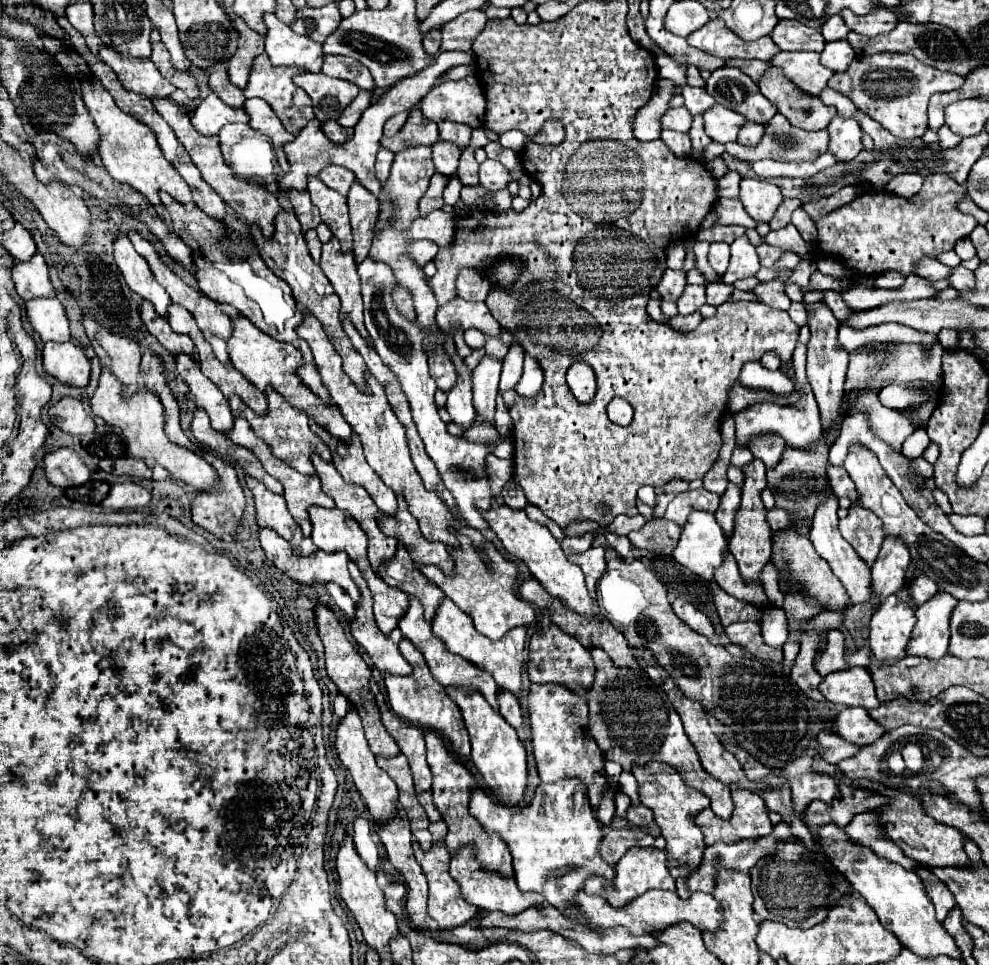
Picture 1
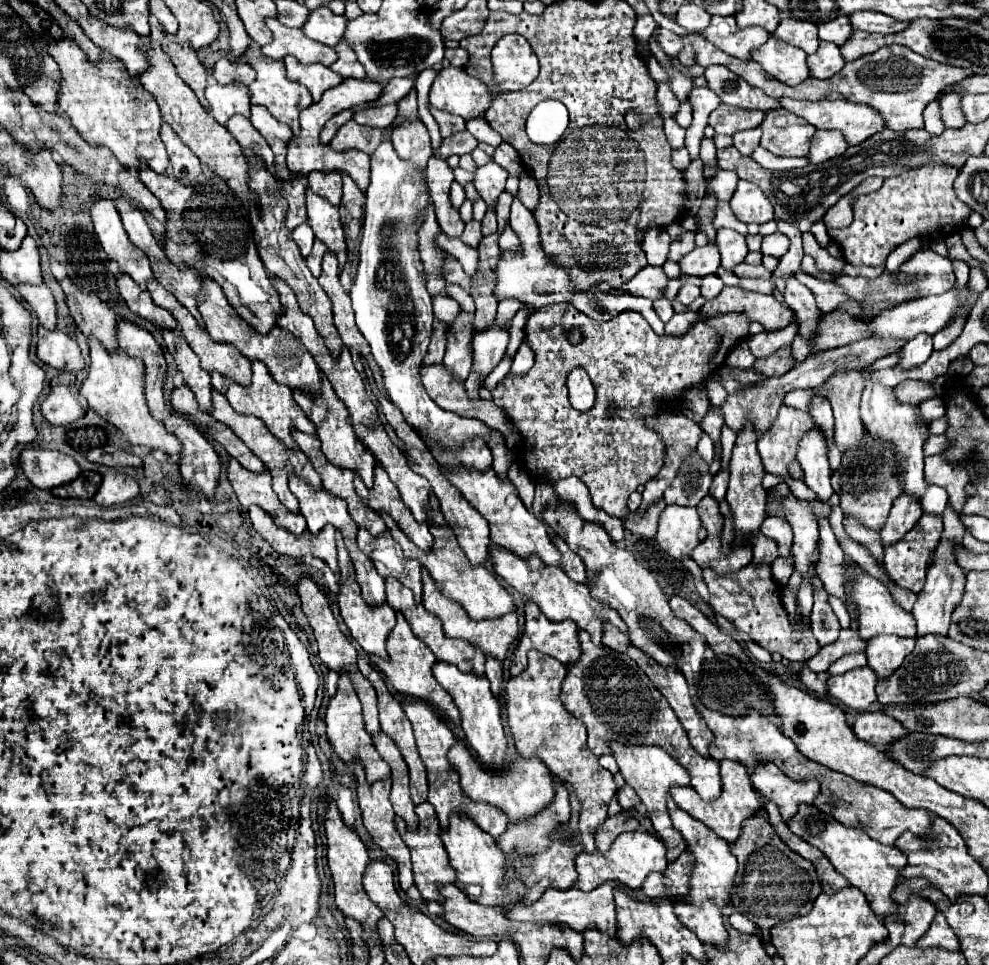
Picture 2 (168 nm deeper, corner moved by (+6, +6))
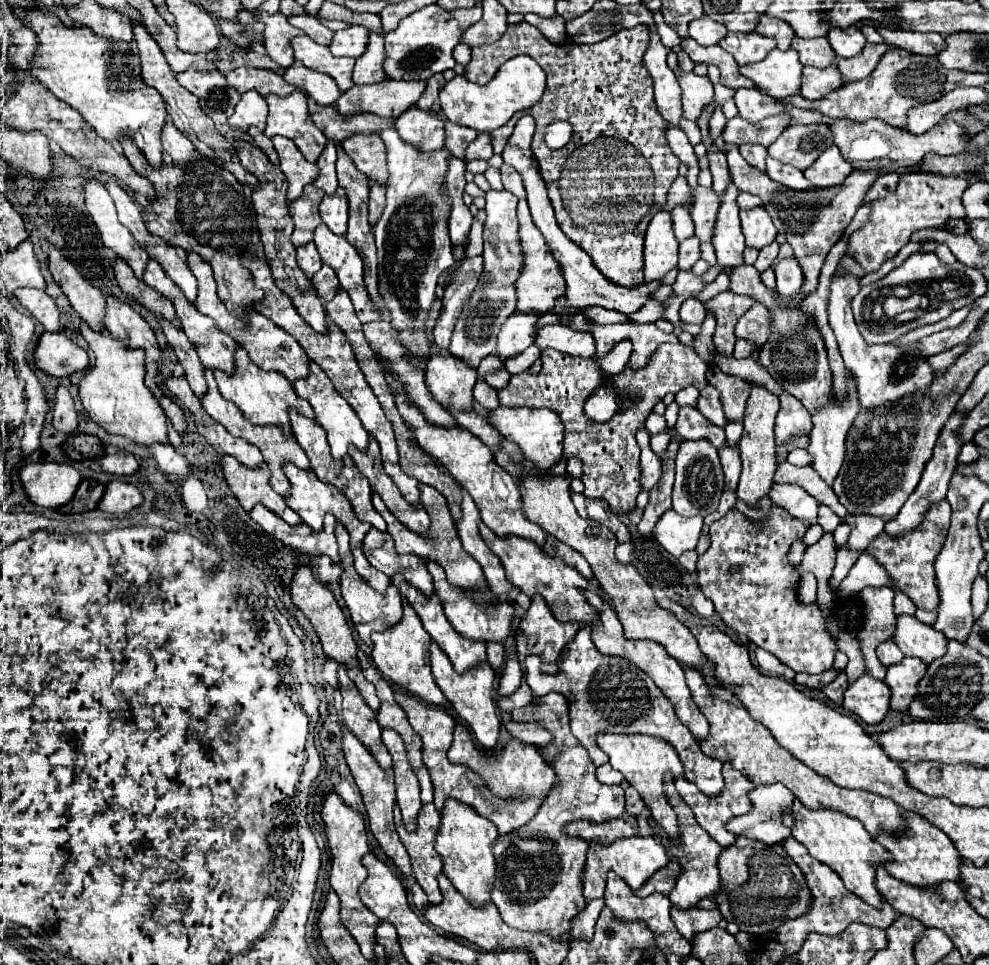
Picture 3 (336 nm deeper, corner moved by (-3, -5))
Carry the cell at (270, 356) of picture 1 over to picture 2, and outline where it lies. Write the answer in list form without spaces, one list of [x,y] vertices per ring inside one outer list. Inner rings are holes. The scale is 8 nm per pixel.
[[[203,276],[203,290],[199,294],[199,312],[207,324],[207,332],[213,340],[225,342],[225,344],[233,344],[237,346],[237,350],[247,358],[247,360],[259,360],[263,362],[273,380],[277,380],[277,384],[285,384],[289,388],[297,388],[297,390],[305,390],[309,394],[319,394],[321,388],[321,370],[317,366],[317,362],[313,360],[313,356],[305,350],[305,346],[301,344],[299,338],[291,336],[289,332],[285,332],[283,328],[273,328],[267,336],[259,334],[257,330],[253,330],[237,312],[235,308],[227,302],[223,290],[219,288],[217,282],[209,280]]]

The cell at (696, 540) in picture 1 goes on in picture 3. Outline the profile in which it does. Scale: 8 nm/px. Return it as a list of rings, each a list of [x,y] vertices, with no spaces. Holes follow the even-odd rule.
[[[674,509],[666,511],[658,525],[654,525],[654,539],[674,557],[680,557],[684,551],[690,551],[696,547],[698,537],[702,531],[702,517],[684,517],[674,513]]]

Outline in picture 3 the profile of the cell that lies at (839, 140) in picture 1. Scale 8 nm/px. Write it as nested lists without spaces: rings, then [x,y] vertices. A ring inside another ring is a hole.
[[[832,145],[804,171],[804,175],[816,187],[834,187],[842,183],[842,179],[846,179],[850,171],[852,171],[850,163],[846,163],[838,147]]]

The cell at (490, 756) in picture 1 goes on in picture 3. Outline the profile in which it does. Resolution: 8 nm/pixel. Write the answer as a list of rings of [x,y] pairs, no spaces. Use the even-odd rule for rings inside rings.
[[[432,641],[430,643],[430,667],[432,667],[432,675],[438,683],[438,687],[442,689],[442,693],[446,695],[446,699],[450,701],[450,705],[454,707],[454,711],[460,715],[460,719],[464,719],[468,723],[468,727],[474,731],[478,743],[486,749],[494,749],[496,741],[498,741],[498,731],[500,731],[500,717],[498,717],[498,709],[496,709],[496,689],[494,689],[494,671],[490,671],[488,663],[482,663],[482,667],[472,667],[466,673],[456,673],[450,659],[446,657],[446,653]]]

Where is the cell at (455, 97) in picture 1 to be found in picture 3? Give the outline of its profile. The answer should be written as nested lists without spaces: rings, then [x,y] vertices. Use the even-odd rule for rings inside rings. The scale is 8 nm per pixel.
[[[518,55],[510,61],[506,61],[498,69],[494,79],[490,79],[486,85],[470,83],[462,75],[456,75],[454,79],[450,79],[444,85],[444,89],[440,91],[440,107],[448,121],[476,129],[480,133],[494,131],[494,129],[502,127],[514,113],[524,111],[524,109],[532,107],[534,103],[538,103],[544,89],[546,89],[546,75],[544,75],[542,67],[532,57]]]

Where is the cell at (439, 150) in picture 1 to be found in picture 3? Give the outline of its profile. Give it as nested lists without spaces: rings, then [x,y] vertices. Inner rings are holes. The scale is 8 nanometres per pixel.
[[[478,133],[478,137],[466,149],[466,161],[472,159],[490,159],[492,157],[492,139],[490,133]]]

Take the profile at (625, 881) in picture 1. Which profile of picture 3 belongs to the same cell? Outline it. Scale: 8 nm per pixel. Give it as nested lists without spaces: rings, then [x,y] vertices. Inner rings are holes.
[[[634,835],[634,837],[628,837],[628,839],[614,841],[610,845],[602,845],[598,841],[590,841],[586,867],[582,871],[584,897],[590,901],[590,899],[598,899],[598,897],[604,895],[608,871],[614,871],[618,877],[622,877],[630,885],[630,889],[640,889],[664,865],[668,865],[666,849],[654,837],[638,837],[638,835]]]

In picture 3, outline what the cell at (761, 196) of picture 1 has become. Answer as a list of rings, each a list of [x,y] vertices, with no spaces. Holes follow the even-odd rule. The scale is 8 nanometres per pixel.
[[[766,209],[764,217],[740,217],[740,221],[742,221],[742,233],[746,237],[746,247],[762,249],[770,245],[778,233]]]

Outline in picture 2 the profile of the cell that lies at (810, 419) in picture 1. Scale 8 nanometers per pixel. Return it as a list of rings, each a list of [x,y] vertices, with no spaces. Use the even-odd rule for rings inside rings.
[[[707,380],[705,390],[707,390],[707,396],[709,396],[713,406],[721,406],[725,402],[725,398],[727,398],[727,390],[717,380]]]

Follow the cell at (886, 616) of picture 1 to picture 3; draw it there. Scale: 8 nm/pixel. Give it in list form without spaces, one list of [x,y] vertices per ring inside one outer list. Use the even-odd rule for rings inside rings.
[[[906,657],[898,665],[890,665],[884,683],[892,689],[890,707],[900,713],[908,713],[914,695],[918,695],[918,683],[926,675],[926,665],[920,659]]]

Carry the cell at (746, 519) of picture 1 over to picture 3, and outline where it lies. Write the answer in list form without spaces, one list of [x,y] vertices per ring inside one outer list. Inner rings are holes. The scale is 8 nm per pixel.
[[[750,385],[750,397],[746,403],[746,413],[744,413],[744,433],[738,443],[740,453],[742,453],[742,475],[738,483],[738,499],[742,499],[748,505],[756,505],[758,499],[770,493],[774,481],[774,471],[778,467],[776,463],[776,451],[774,451],[774,421],[778,415],[780,403],[778,397],[766,391],[764,387]]]

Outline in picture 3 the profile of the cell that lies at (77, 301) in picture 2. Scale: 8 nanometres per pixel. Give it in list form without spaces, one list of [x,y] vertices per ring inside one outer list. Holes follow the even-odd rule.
[[[50,245],[48,249],[48,269],[54,281],[60,285],[64,295],[70,299],[78,315],[94,329],[102,329],[102,319],[106,311],[106,297],[92,283],[86,283],[78,269],[66,261],[66,257]]]

